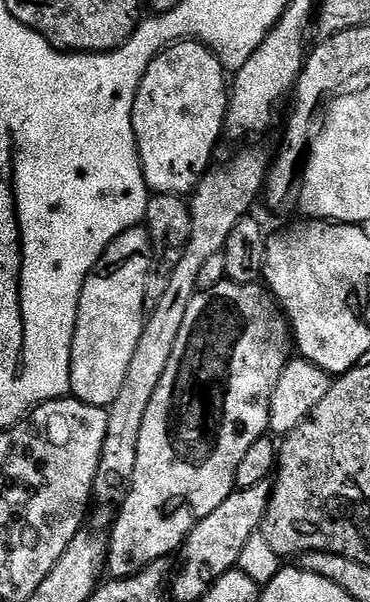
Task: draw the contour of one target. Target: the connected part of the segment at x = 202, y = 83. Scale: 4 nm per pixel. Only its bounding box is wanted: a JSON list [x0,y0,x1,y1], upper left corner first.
[130,41,228,194]

